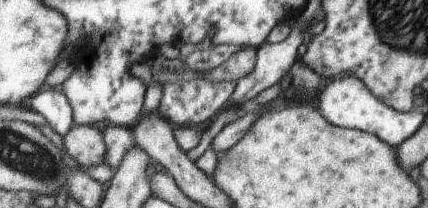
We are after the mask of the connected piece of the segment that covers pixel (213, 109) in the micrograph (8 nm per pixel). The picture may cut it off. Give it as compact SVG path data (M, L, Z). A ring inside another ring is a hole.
M192 78L186 82L176 82L162 85L160 108L158 112L166 118L171 125L186 126L189 122L204 122L214 118L218 112L228 105L230 95L236 84L232 81L212 82L204 78Z

